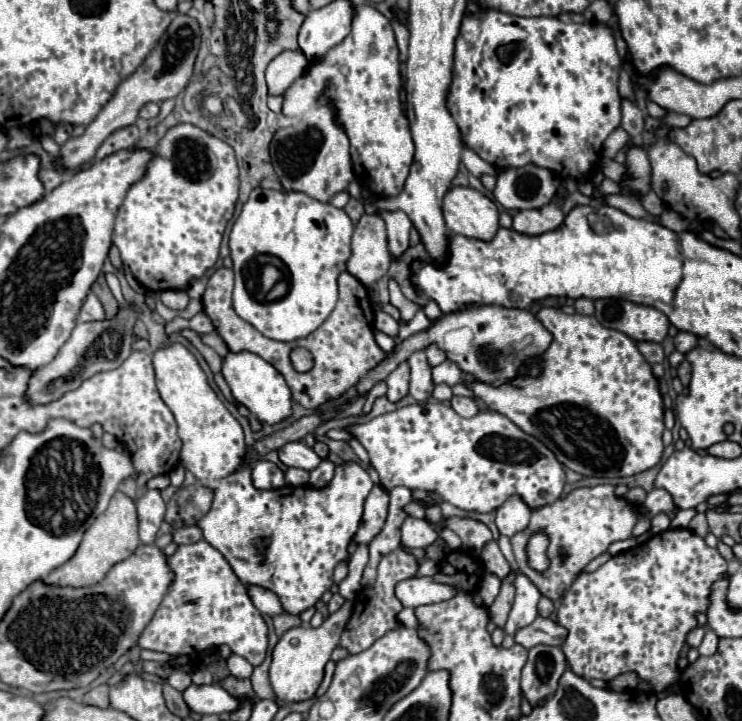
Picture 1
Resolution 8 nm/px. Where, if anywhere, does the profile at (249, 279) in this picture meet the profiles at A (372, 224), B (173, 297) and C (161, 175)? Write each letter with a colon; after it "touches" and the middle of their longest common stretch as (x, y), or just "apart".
A: touches (350, 248)
B: apart
C: touches (230, 223)

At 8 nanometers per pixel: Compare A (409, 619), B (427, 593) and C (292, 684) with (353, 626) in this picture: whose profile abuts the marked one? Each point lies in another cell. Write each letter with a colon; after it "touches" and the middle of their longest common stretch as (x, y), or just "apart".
A: touches (397, 616)
B: touches (395, 590)
C: touches (344, 623)

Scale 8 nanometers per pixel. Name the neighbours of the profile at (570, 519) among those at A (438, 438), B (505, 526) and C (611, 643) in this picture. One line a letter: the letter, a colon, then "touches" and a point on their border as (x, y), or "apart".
A: touches (546, 505)
B: touches (523, 529)
C: touches (571, 583)

